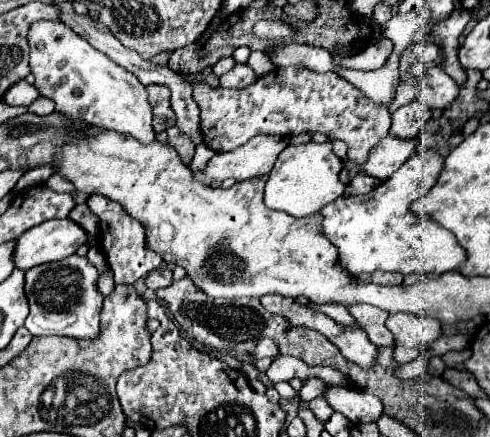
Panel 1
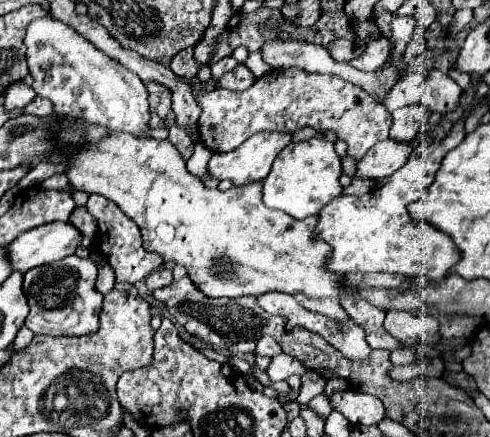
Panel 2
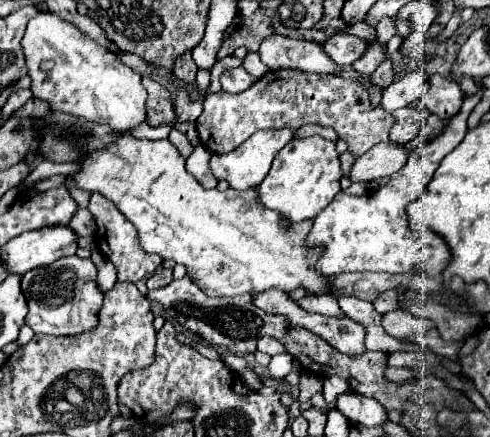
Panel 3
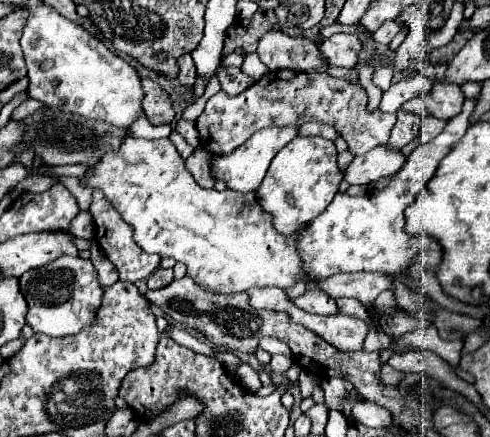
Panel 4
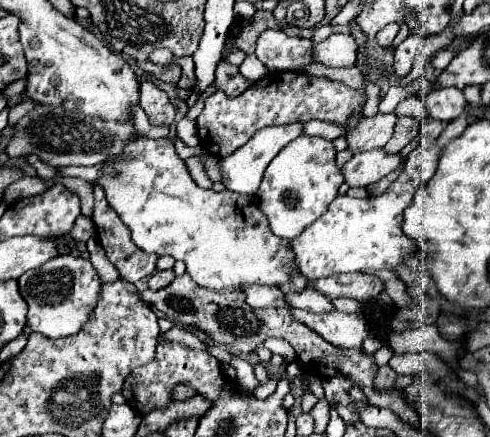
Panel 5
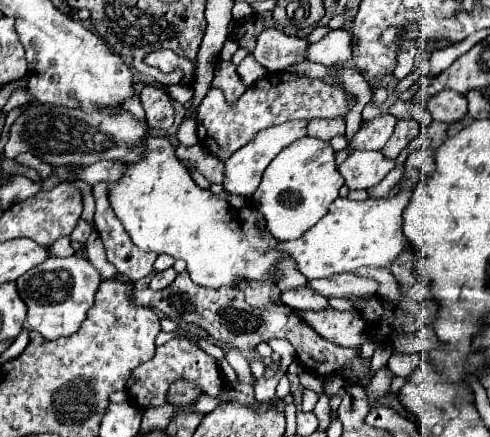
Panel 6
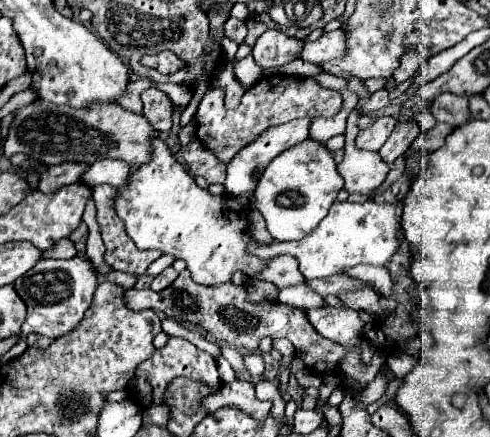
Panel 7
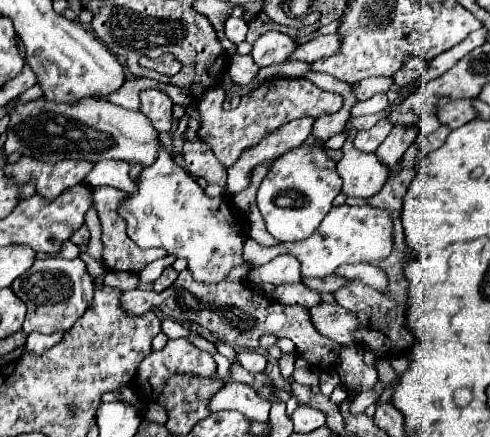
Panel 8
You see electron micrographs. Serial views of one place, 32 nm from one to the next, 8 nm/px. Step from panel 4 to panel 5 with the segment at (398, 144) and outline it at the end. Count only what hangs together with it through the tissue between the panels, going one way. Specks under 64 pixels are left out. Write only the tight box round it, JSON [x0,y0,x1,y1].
[384,116,422,154]

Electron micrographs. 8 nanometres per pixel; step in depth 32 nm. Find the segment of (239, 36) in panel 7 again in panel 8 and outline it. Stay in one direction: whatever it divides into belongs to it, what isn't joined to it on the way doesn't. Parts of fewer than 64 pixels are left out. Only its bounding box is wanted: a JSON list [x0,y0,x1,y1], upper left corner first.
[225,16,248,45]

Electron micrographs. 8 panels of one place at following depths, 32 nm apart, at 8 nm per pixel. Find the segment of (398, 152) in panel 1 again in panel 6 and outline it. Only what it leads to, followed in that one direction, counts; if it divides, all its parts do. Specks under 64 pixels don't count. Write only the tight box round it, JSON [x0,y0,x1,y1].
[340,150,396,190]

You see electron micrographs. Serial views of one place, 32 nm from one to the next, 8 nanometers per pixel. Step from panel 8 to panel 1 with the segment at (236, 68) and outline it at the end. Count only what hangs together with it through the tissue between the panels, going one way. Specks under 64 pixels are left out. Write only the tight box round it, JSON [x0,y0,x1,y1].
[248,52,276,76]

